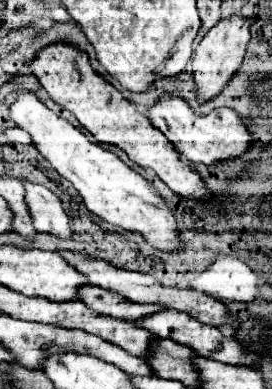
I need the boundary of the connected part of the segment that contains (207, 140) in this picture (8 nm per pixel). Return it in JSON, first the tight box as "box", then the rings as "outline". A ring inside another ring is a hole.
{"box":[149,95,255,165],"outline":[[[165,95],[161,101],[149,107],[149,119],[163,135],[169,137],[175,149],[191,163],[203,163],[203,165],[225,163],[229,159],[241,157],[255,143],[245,121],[233,109],[227,107],[215,109],[207,117],[199,117],[183,99]]]}

